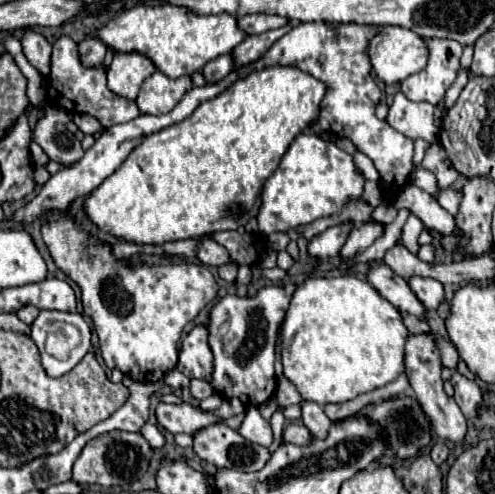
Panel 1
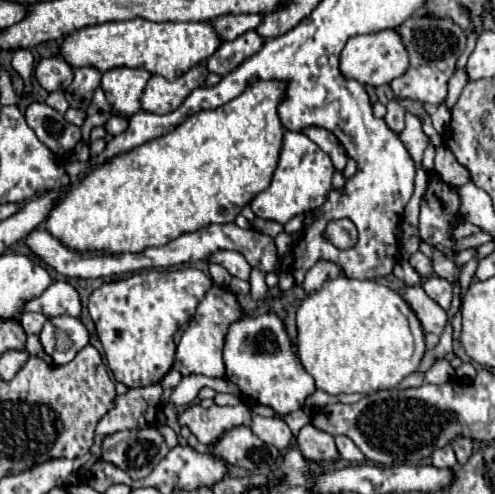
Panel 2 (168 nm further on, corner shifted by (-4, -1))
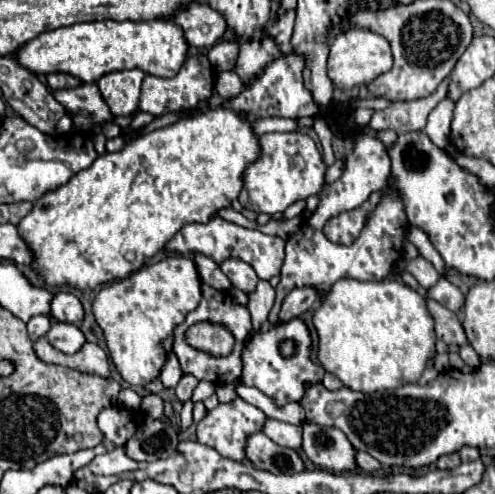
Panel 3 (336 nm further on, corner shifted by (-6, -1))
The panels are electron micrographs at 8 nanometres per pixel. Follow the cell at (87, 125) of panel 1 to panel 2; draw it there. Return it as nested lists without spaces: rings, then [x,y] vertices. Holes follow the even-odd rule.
[[[112,115],[108,121],[106,121],[106,131],[110,133],[110,135],[118,135],[118,133],[122,133],[126,127],[128,127],[128,119],[124,119],[124,117],[120,117],[120,115]]]

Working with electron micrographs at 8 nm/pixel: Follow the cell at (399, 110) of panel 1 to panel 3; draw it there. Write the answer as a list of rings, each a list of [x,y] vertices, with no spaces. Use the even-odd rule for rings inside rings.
[[[444,79],[440,83],[438,91],[432,93],[432,97],[416,99],[416,101],[398,101],[398,103],[392,103],[388,109],[376,111],[370,121],[370,127],[374,127],[376,131],[392,129],[396,133],[424,129],[428,113],[436,107],[438,101],[442,101],[446,97],[448,85],[450,85],[450,79]]]

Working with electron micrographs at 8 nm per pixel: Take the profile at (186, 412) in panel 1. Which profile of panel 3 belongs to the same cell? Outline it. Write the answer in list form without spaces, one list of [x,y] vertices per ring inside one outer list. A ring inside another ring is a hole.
[[[236,397],[232,403],[218,405],[216,409],[206,413],[206,417],[198,423],[198,441],[208,445],[208,447],[214,447],[224,457],[244,461],[244,441],[246,441],[248,435],[262,431],[264,421],[266,421],[266,415],[258,407],[254,407],[254,405],[246,403],[244,399]]]

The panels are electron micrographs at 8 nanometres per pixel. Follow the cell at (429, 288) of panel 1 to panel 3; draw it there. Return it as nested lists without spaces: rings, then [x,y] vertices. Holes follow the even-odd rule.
[[[440,277],[438,283],[428,289],[428,297],[434,299],[434,301],[438,301],[438,303],[442,303],[444,307],[448,307],[454,313],[460,311],[462,305],[464,305],[462,291],[456,285],[452,285],[446,277]]]

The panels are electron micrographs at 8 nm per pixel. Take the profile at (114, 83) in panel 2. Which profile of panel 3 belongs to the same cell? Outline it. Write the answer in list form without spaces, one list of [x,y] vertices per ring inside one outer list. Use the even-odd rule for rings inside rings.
[[[130,69],[130,71],[106,73],[104,77],[100,77],[96,81],[112,115],[130,117],[132,113],[138,111],[140,85],[142,85],[144,77],[146,77],[144,71]]]

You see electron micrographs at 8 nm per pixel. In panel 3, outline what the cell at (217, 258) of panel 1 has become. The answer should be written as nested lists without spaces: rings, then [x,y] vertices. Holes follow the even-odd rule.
[[[226,259],[224,263],[220,263],[220,269],[224,271],[224,275],[230,279],[230,283],[236,289],[240,289],[244,293],[254,291],[256,283],[258,283],[258,277],[248,263],[244,263],[240,259]]]

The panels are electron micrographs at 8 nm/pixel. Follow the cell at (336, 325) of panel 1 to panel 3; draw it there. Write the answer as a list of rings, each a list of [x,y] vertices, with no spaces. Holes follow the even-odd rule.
[[[340,279],[324,295],[320,307],[312,315],[312,323],[318,333],[318,361],[326,373],[336,375],[348,389],[374,393],[394,389],[404,383],[416,383],[426,369],[428,359],[436,353],[434,343],[434,321],[428,315],[426,299],[414,289],[396,279],[384,279],[376,283]]]

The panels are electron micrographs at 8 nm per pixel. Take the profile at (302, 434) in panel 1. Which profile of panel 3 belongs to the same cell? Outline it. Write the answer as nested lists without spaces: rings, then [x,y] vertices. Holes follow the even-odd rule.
[[[304,423],[302,431],[302,449],[312,463],[336,473],[356,469],[356,449],[340,429]]]

